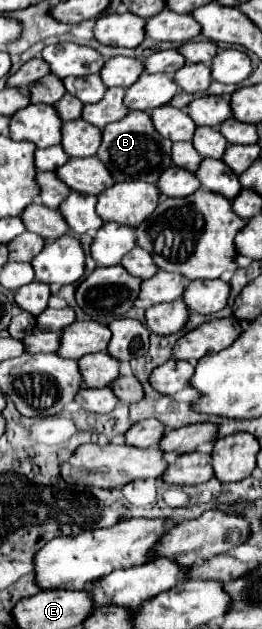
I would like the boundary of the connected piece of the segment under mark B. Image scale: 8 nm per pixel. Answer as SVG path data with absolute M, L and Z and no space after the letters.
M127 113L127 117L109 123L103 131L103 141L97 151L97 157L107 165L115 181L131 181L141 179L147 183L155 183L163 169L171 167L171 141L159 137L155 127L151 125L151 117L143 113Z

